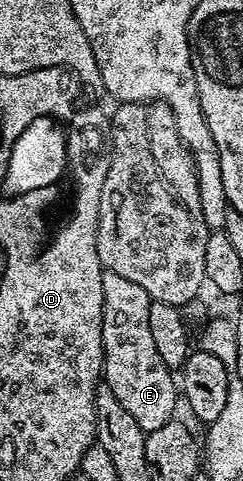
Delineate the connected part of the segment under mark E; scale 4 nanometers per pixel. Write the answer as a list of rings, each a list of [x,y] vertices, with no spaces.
[[[104,271],[103,289],[105,290],[105,306],[103,307],[103,325],[101,326],[101,342],[103,343],[103,375],[102,383],[113,390],[117,402],[137,418],[137,426],[141,426],[144,434],[153,430],[161,430],[176,415],[177,380],[172,369],[161,362],[161,354],[157,354],[157,345],[153,343],[153,333],[149,330],[149,306],[152,298],[137,286],[137,282],[129,282],[129,278],[121,278],[121,274]]]

